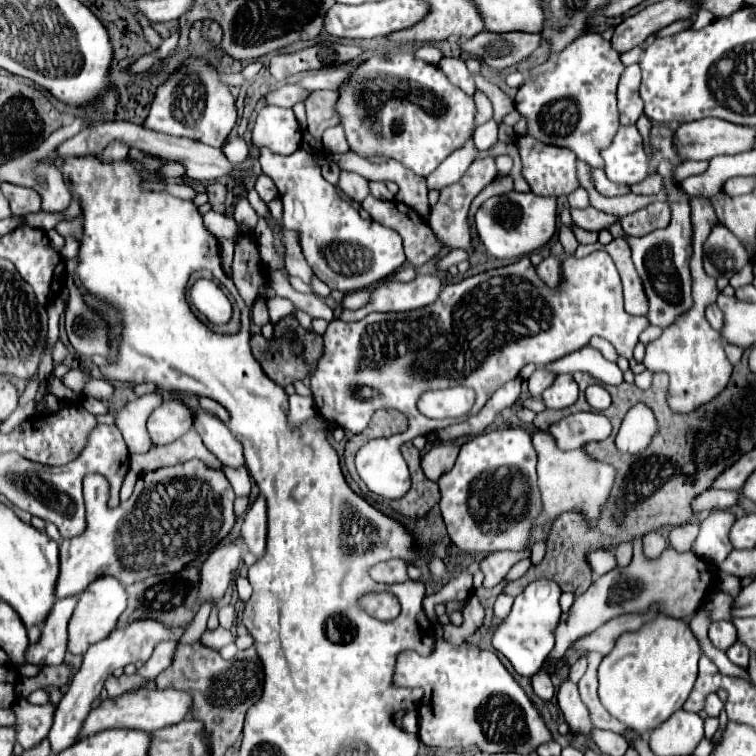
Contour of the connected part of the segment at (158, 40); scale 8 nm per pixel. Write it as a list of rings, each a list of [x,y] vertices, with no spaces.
[[[140,13],[135,14],[135,18],[141,25],[147,42],[151,45],[151,47],[153,47],[153,51],[158,50],[163,40],[160,34],[154,30],[153,27],[151,27],[148,19],[142,16]]]

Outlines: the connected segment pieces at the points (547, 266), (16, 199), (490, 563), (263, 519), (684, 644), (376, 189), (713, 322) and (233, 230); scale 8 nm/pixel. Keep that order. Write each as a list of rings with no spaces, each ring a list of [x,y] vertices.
[[[547,257],[547,259],[543,259],[543,261],[535,267],[535,271],[537,271],[539,279],[541,279],[549,289],[555,291],[555,287],[559,285],[559,259]]]
[[[1,183],[1,189],[3,189],[3,195],[9,199],[13,213],[35,213],[35,211],[39,211],[41,197],[37,195],[35,189],[19,187],[13,183]]]
[[[497,551],[497,553],[487,555],[481,563],[481,571],[485,573],[483,587],[493,589],[497,583],[505,579],[509,569],[521,559],[523,559],[523,551]]]
[[[259,495],[255,499],[255,503],[249,507],[243,527],[241,527],[241,535],[245,541],[247,551],[255,553],[257,557],[261,557],[265,553],[265,543],[267,543],[267,501],[263,495]]]
[[[659,615],[659,619],[653,619],[651,623],[643,625],[639,631],[621,635],[609,655],[603,657],[599,665],[599,699],[601,705],[621,723],[625,723],[629,729],[637,731],[639,735],[649,733],[663,721],[667,721],[677,709],[683,707],[687,697],[693,691],[693,685],[697,681],[699,673],[699,655],[701,647],[695,639],[689,625],[681,619],[673,619],[667,615]]]
[[[369,183],[369,189],[371,189],[371,195],[375,195],[377,199],[395,199],[395,195],[387,189],[385,183]]]
[[[715,303],[707,307],[705,315],[707,315],[709,325],[711,325],[715,331],[721,331],[721,327],[723,327],[723,311],[721,311],[721,309],[719,309]]]
[[[209,211],[203,215],[203,223],[217,239],[235,239],[239,235],[251,235],[241,225],[237,225],[237,221],[231,215],[225,215],[225,213]]]

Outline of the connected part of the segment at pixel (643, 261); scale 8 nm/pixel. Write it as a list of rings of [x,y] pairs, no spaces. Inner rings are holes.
[[[661,163],[657,173],[663,175],[665,191],[669,193],[667,203],[671,203],[671,223],[665,229],[657,229],[643,237],[625,235],[623,239],[631,247],[637,275],[641,277],[645,295],[649,299],[647,319],[651,325],[665,329],[665,327],[673,325],[683,313],[687,313],[693,307],[693,297],[691,297],[693,279],[689,273],[689,261],[693,255],[693,229],[691,229],[691,217],[689,217],[691,215],[689,195],[673,183],[671,163]]]

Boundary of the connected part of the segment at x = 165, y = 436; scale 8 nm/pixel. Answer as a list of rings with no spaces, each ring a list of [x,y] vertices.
[[[177,399],[163,401],[147,421],[147,431],[151,435],[153,445],[169,445],[181,435],[185,435],[189,427],[189,407],[185,407]]]

